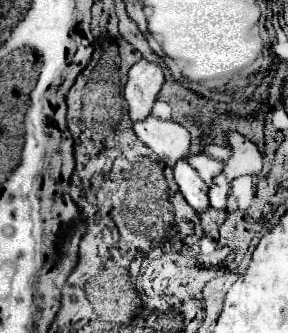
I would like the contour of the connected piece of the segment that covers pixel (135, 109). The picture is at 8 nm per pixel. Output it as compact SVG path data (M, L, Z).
M140 59L132 65L128 83L124 89L124 99L128 103L128 115L132 121L144 121L152 115L154 101L164 85L164 75L160 65Z

